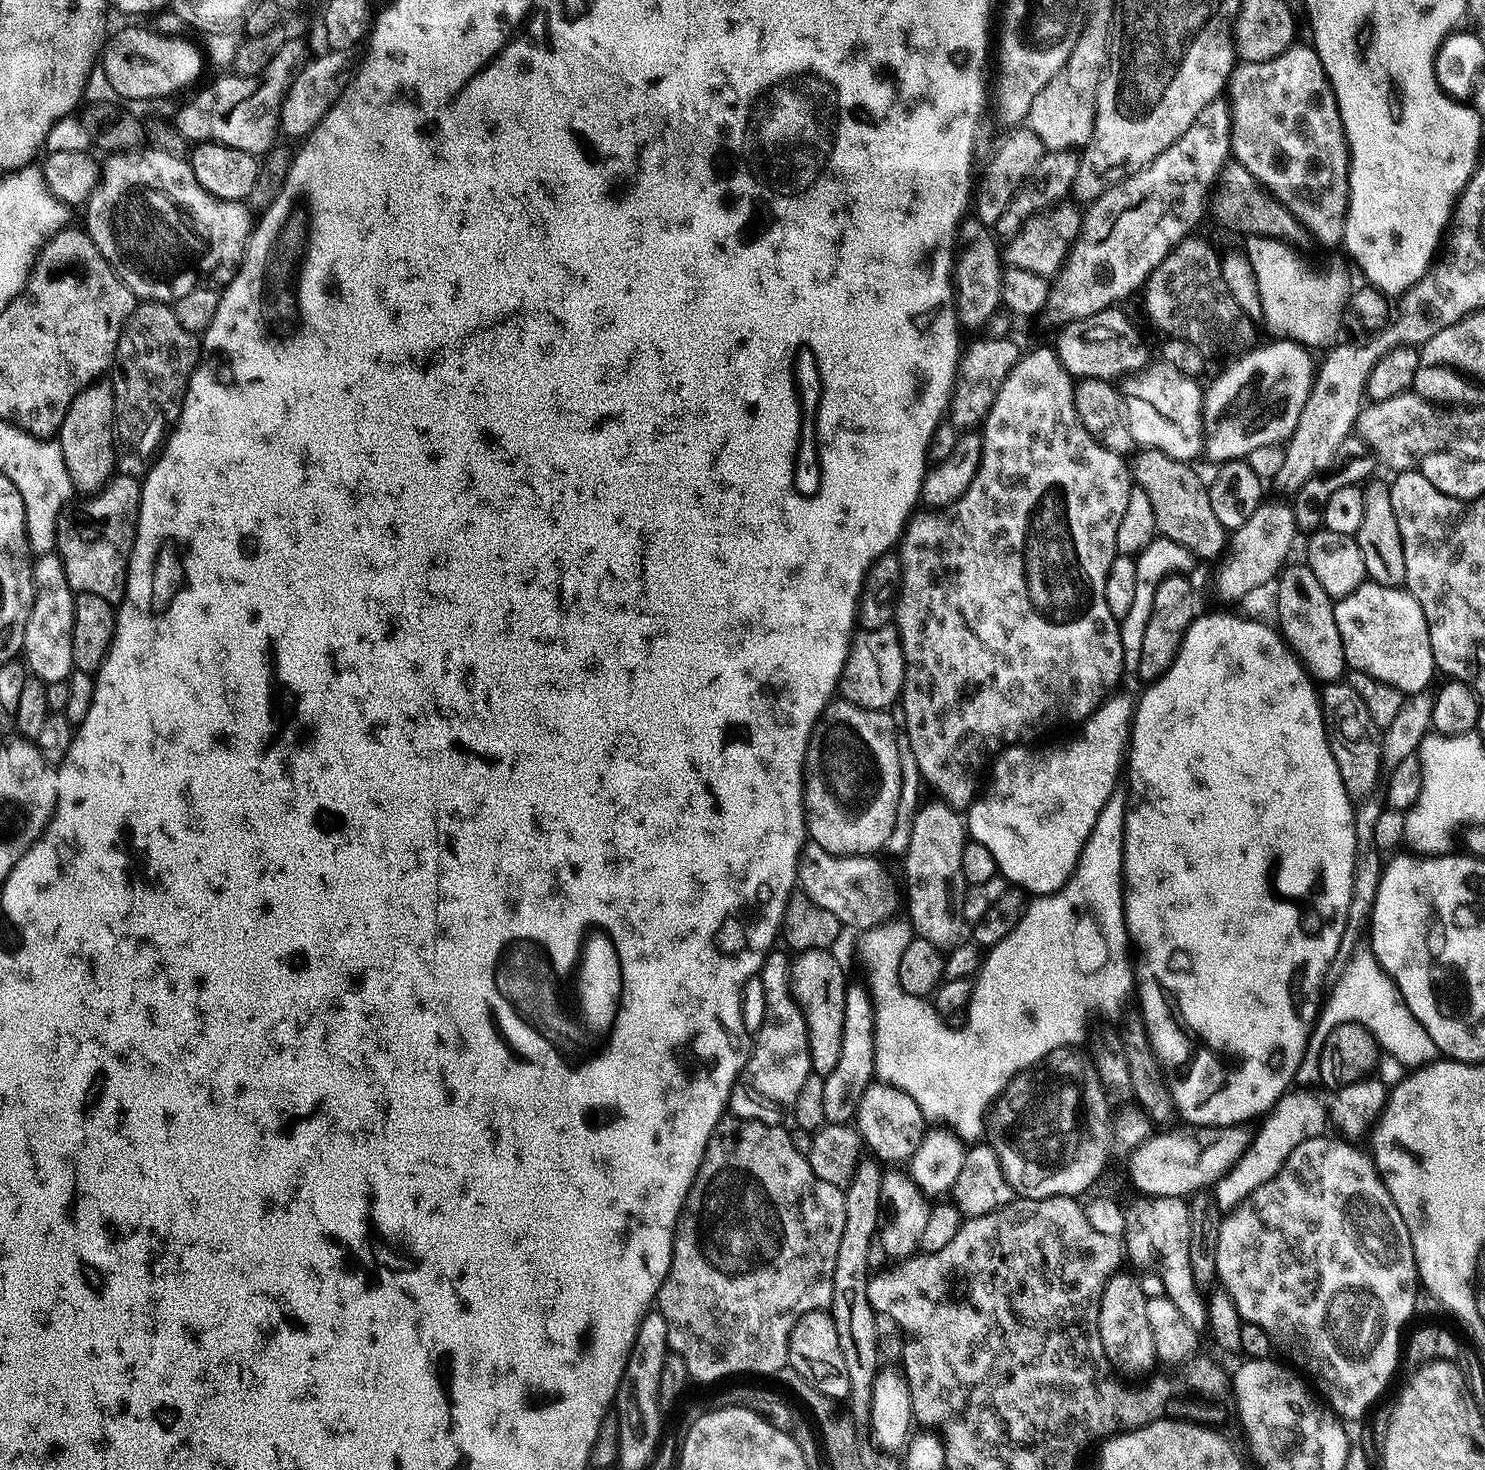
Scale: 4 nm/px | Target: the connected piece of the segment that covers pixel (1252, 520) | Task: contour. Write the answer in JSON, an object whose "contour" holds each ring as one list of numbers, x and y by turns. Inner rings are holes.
{"contour":[[1265,499,1246,518,1246,522,1235,529,1230,536,1230,552,1228,565,1220,572,1220,581,1216,588,1220,592,1256,592,1275,581,1278,571,1289,559,1288,551,1296,540,1298,529,1296,515,1292,513,1291,503,1283,504,1280,500]]}

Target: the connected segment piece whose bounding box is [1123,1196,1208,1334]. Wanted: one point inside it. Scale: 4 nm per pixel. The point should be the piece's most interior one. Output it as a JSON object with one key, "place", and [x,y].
{"place":[1158,1228]}

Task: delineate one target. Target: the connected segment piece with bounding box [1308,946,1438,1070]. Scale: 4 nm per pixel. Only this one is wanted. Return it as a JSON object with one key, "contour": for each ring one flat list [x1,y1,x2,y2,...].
{"contour":[[1361,946,1354,950,1352,959,1345,968,1339,969,1336,981,1327,989,1323,997,1324,1009,1319,1009,1314,1023,1308,1033,1308,1048,1318,1050,1330,1038,1334,1030,1343,1024,1357,1024,1367,1030,1375,1038,1377,1045,1385,1053,1388,1052,1400,1064,1405,1064,1405,1069,1411,1070,1421,1064,1431,1063,1437,1059,1438,1053,1434,1046,1434,1038,1426,1034,1422,1022,1410,1014,1402,994,1396,984,1380,969,1371,947]]}

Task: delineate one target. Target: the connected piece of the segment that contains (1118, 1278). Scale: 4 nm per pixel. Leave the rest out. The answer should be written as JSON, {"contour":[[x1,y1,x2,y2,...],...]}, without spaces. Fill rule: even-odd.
{"contour":[[1124,1271,1113,1272,1102,1290,1098,1330,1102,1338,1102,1346,1108,1355,1108,1361,1121,1373,1144,1371,1147,1373,1153,1367,1151,1364,1157,1363,1158,1360,1154,1346,1154,1333,1150,1331,1150,1317,1146,1315,1148,1298,1142,1292,1139,1279]]}

